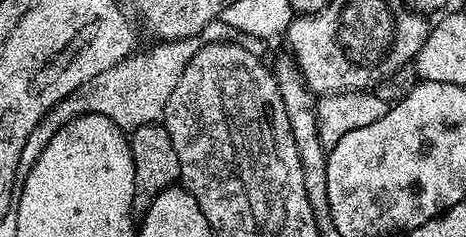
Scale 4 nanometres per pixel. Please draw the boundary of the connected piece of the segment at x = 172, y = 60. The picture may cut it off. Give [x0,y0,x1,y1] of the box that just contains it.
[17,40,195,177]

